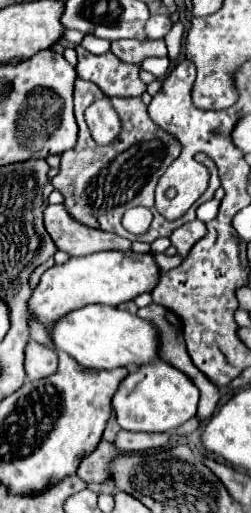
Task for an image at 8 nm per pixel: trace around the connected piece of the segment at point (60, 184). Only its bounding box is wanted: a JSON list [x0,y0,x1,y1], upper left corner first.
[52,79,220,243]

